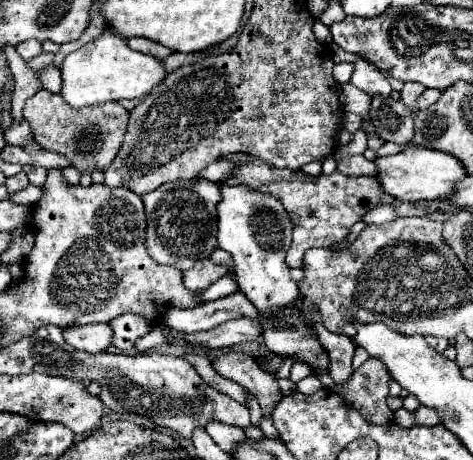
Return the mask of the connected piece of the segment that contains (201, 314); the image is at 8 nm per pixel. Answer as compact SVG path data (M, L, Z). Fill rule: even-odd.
M237 291L229 297L215 299L215 301L197 305L193 309L171 309L169 315L163 319L163 323L171 329L193 335L201 331L211 331L217 325L229 319L239 319L243 315L253 317L257 315L257 309L253 307L253 303L249 303L249 299L245 299L241 291Z

